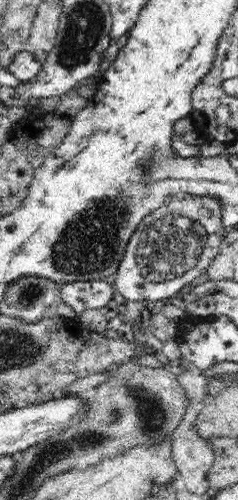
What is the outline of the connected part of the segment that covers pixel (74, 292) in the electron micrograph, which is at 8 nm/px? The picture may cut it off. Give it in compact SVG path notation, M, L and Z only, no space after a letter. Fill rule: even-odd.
M110 279L76 281L60 285L61 300L71 306L78 314L88 309L104 308L114 298Z

